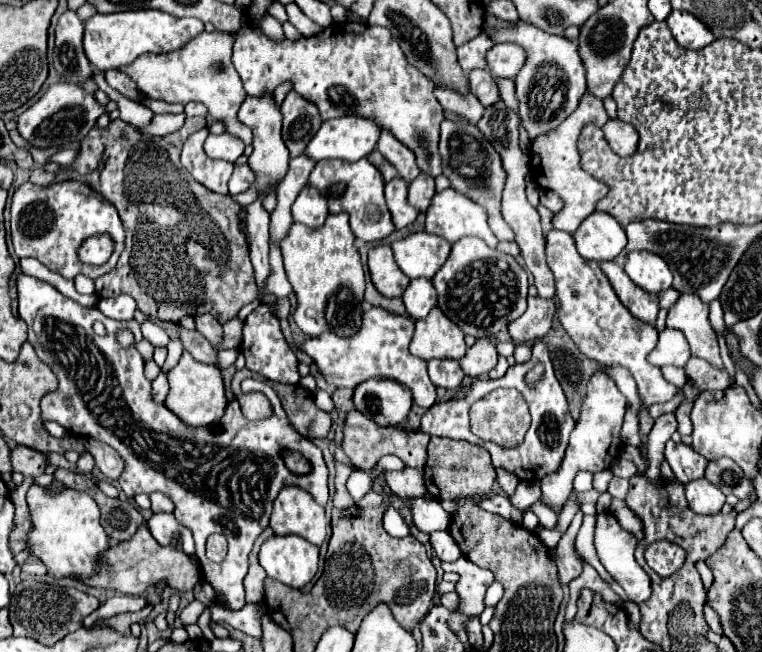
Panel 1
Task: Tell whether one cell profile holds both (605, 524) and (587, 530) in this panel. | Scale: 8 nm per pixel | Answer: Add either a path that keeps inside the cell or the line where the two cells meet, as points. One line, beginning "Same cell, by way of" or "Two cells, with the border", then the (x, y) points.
Two cells, with the border (596, 515), (594, 546), (598, 558), (602, 566), (609, 572), (609, 575), (613, 579), (618, 580), (620, 586), (625, 590), (625, 595), (631, 600)

